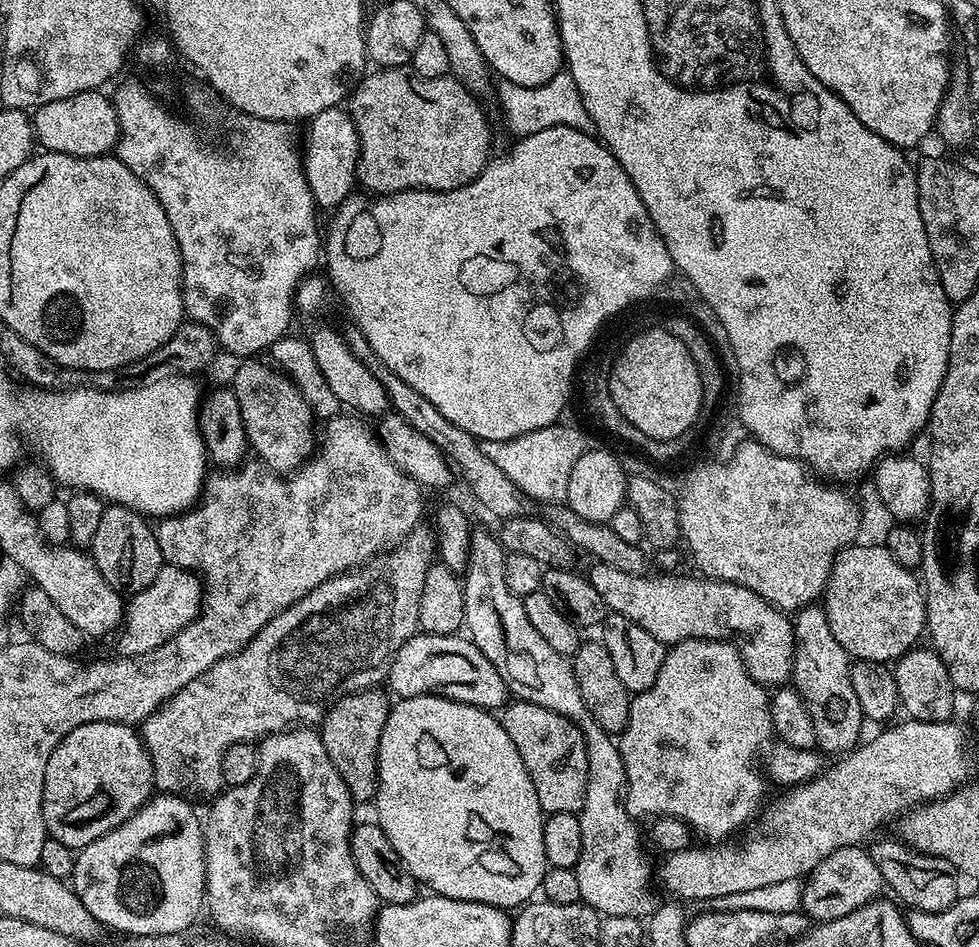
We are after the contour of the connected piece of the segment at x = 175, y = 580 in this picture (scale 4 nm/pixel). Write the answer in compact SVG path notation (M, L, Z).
M168 562L158 570L154 582L139 589L133 596L136 597L132 601L127 601L122 631L119 633L121 636L118 652L121 656L141 656L152 652L182 631L200 612L202 581L197 573Z

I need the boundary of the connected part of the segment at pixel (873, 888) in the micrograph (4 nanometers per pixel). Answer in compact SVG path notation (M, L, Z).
M855 846L834 850L810 872L803 881L800 908L816 922L833 920L858 910L877 899L886 885L878 866L874 866L871 851Z

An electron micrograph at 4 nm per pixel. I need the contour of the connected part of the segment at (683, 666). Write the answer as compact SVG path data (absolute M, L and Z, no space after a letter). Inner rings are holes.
M681 640L679 644L673 644L665 651L664 661L662 662L662 670L658 670L658 678L654 678L654 686L650 686L645 692L635 693L631 697L632 705L630 706L630 718L628 719L628 725L624 728L624 731L619 733L618 736L618 747L620 749L620 757L624 763L624 769L626 770L626 807L629 816L633 818L639 818L639 816L650 816L649 818L659 817L676 817L679 820L683 820L687 824L688 828L693 833L696 832L700 836L709 836L709 841L716 842L721 838L719 836L728 836L731 832L736 832L756 811L761 811L762 805L760 803L764 800L764 780L760 777L760 772L756 769L756 751L767 742L768 739L773 739L774 733L772 730L772 719L768 713L768 702L770 696L766 691L765 685L759 684L754 678L750 678L750 674L744 668L742 658L738 654L738 650L733 644L729 644L727 640Z

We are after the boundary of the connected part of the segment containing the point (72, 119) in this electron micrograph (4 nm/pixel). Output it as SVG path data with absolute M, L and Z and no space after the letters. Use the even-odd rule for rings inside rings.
M100 90L85 91L37 107L30 116L35 143L49 152L71 156L104 156L111 153L120 139L120 128L116 122L116 105L103 94Z

